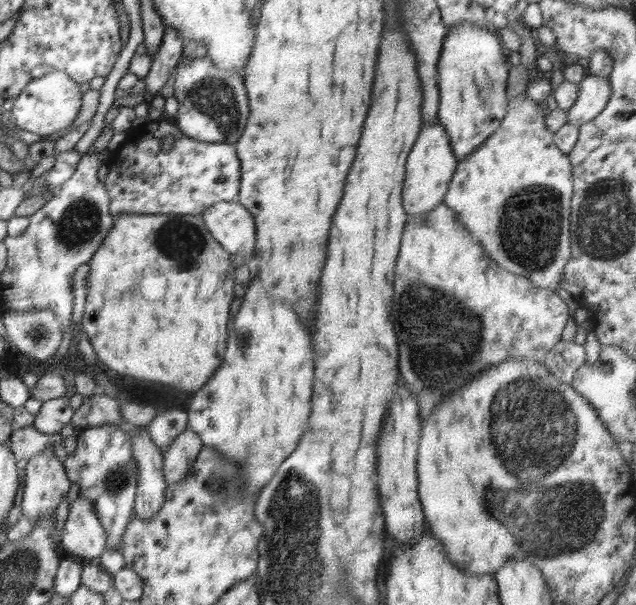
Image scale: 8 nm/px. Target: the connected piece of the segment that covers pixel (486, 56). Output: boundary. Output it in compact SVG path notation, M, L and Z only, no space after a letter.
M462 22L448 30L443 41L443 49L437 61L437 88L439 88L439 123L445 126L445 131L451 139L451 151L457 162L473 153L481 143L487 141L491 134L499 128L508 109L507 80L512 65L507 60L508 54L502 45L499 34L491 27L482 28L468 22Z

